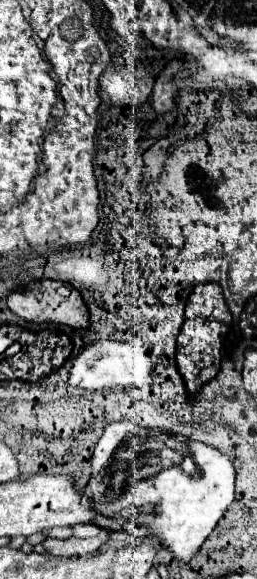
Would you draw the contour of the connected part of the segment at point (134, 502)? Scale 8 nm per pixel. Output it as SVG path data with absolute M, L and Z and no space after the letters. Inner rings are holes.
M130 420L112 422L106 426L92 456L92 476L88 482L90 502L100 518L110 518L124 508L154 504L154 514L136 518L136 526L146 528L150 538L156 538L178 562L190 562L216 522L222 518L234 500L234 466L228 456L218 450L174 434L158 434ZM172 446L188 446L188 456L194 458L194 474L180 468L184 450Z

